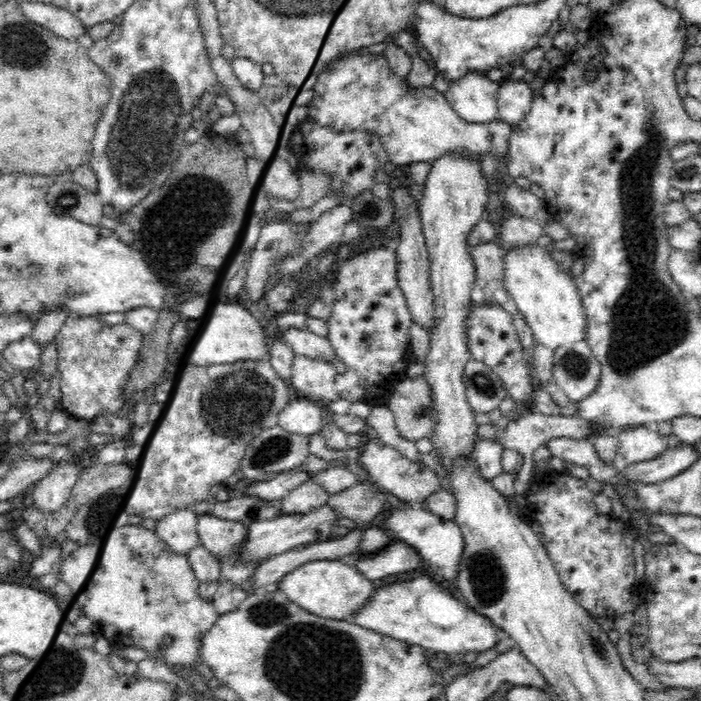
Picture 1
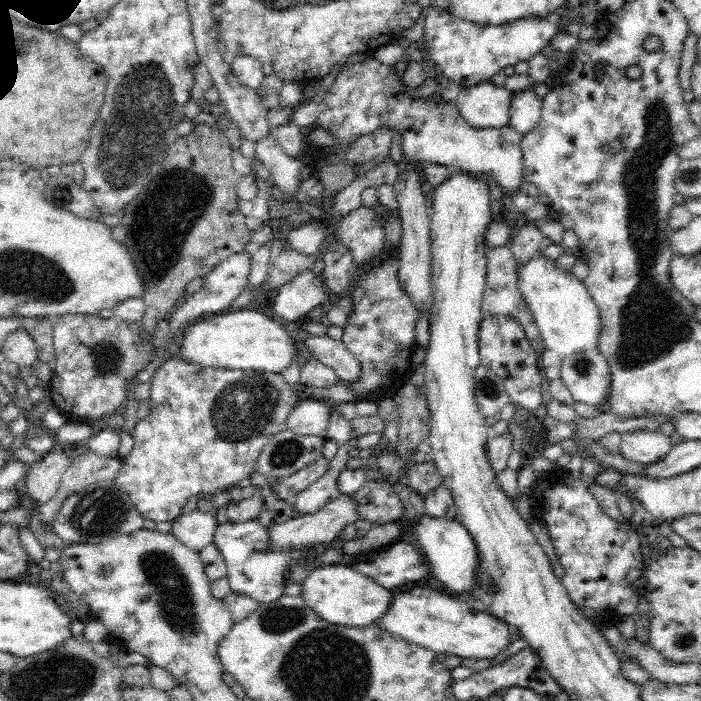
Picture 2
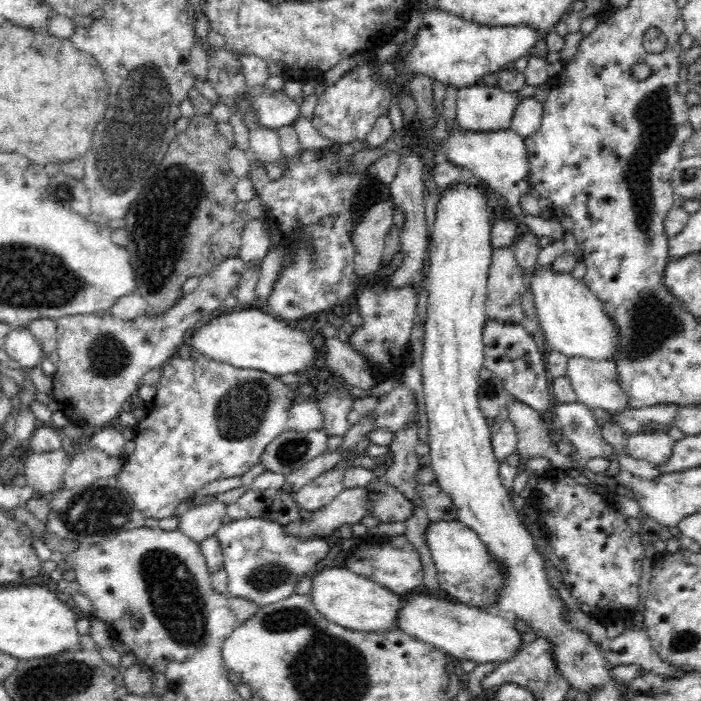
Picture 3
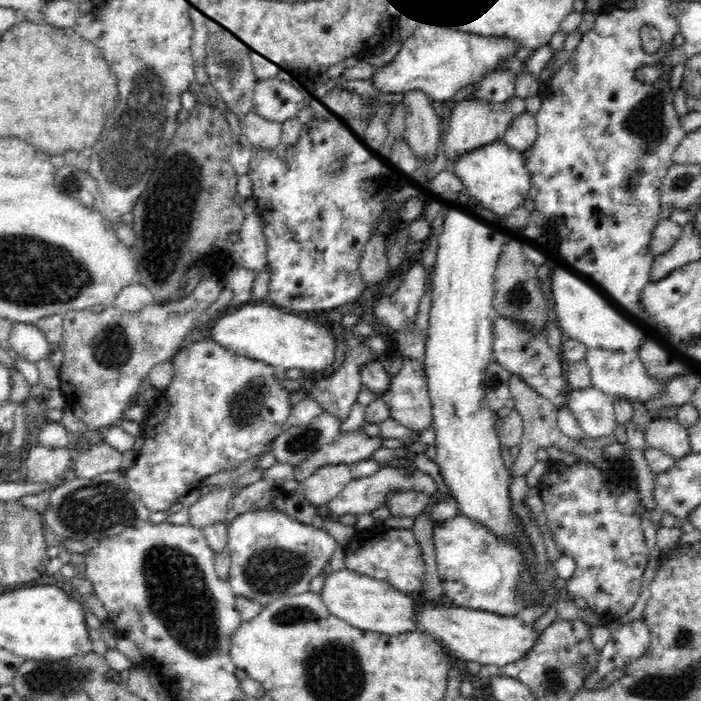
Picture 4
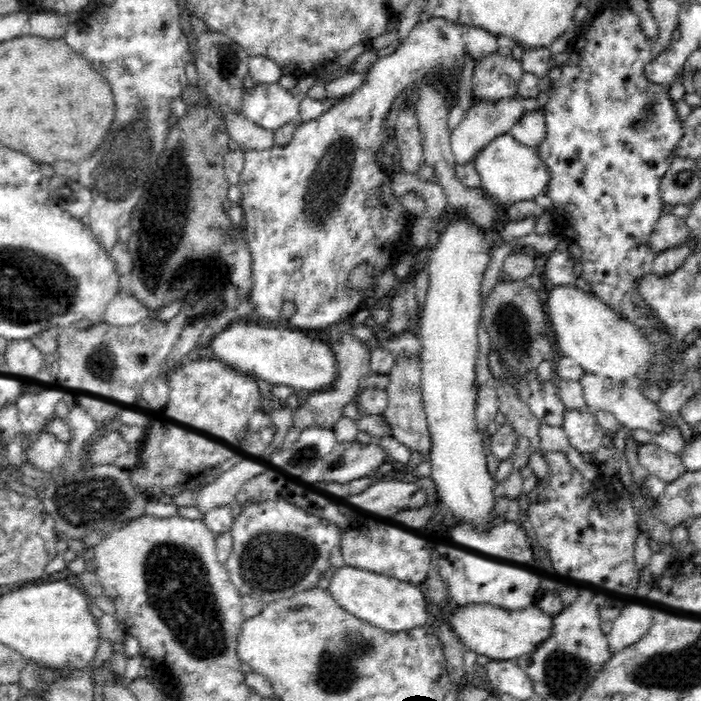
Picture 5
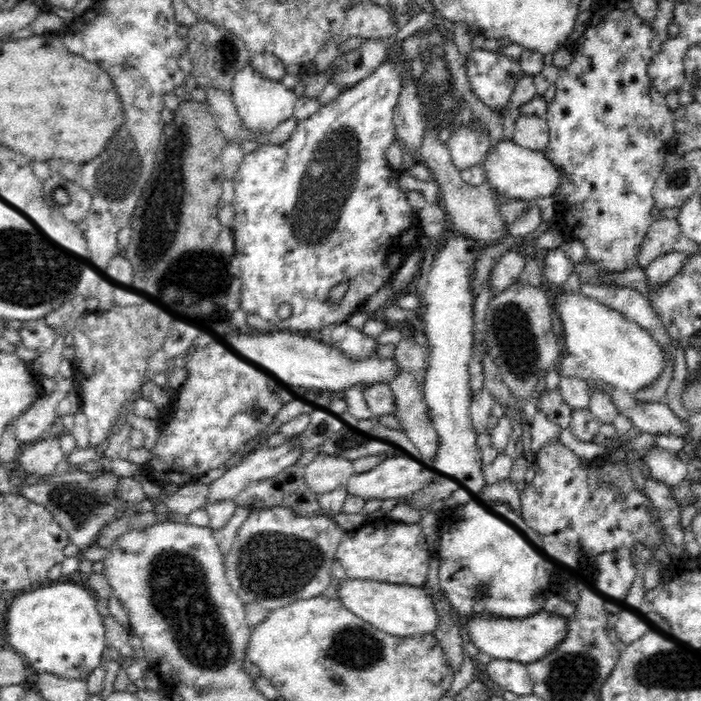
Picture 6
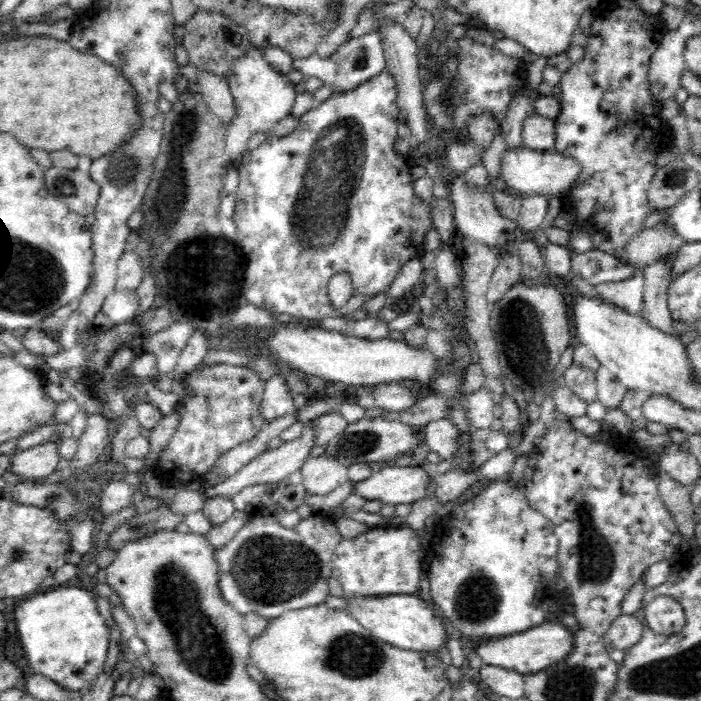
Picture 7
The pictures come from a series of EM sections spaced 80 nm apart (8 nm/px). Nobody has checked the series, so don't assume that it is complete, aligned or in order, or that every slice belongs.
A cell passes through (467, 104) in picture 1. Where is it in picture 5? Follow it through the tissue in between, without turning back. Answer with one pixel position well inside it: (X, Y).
(485, 120)

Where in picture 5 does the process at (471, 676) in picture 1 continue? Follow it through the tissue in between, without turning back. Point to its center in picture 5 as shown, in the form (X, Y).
(590, 530)

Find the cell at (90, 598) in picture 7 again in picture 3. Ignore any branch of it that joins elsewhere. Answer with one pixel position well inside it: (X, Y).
(33, 623)

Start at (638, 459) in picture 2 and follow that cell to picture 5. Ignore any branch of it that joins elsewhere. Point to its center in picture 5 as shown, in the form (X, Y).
(659, 463)

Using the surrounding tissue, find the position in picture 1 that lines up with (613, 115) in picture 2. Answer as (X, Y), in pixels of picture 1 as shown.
(607, 112)

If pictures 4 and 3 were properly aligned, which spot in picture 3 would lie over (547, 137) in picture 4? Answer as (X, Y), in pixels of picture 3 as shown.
(554, 128)

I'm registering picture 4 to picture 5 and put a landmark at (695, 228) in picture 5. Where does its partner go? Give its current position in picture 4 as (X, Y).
(688, 235)

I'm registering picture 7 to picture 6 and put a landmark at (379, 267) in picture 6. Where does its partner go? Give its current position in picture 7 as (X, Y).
(384, 260)

